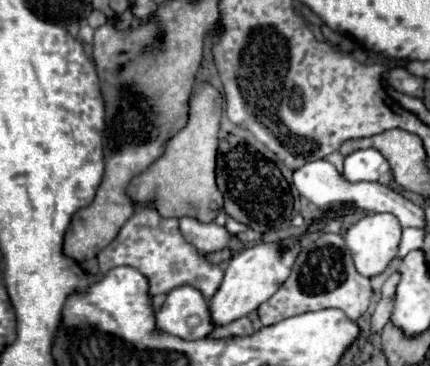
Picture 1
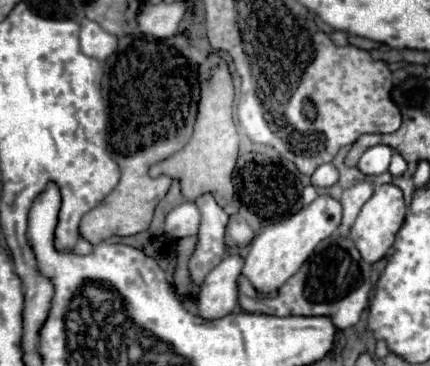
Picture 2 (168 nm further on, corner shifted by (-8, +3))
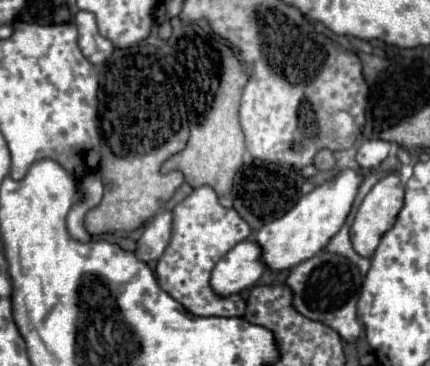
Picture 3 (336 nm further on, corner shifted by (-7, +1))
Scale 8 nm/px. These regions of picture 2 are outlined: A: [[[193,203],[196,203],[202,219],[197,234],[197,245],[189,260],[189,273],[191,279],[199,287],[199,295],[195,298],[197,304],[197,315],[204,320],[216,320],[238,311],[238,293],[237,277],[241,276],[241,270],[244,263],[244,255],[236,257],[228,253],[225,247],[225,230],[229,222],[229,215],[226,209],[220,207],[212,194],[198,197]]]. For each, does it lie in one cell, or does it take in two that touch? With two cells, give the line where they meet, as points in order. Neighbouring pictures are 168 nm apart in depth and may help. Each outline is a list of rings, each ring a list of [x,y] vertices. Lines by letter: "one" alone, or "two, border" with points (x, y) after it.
A: two, border (226, 253), (212, 270), (199, 286)

